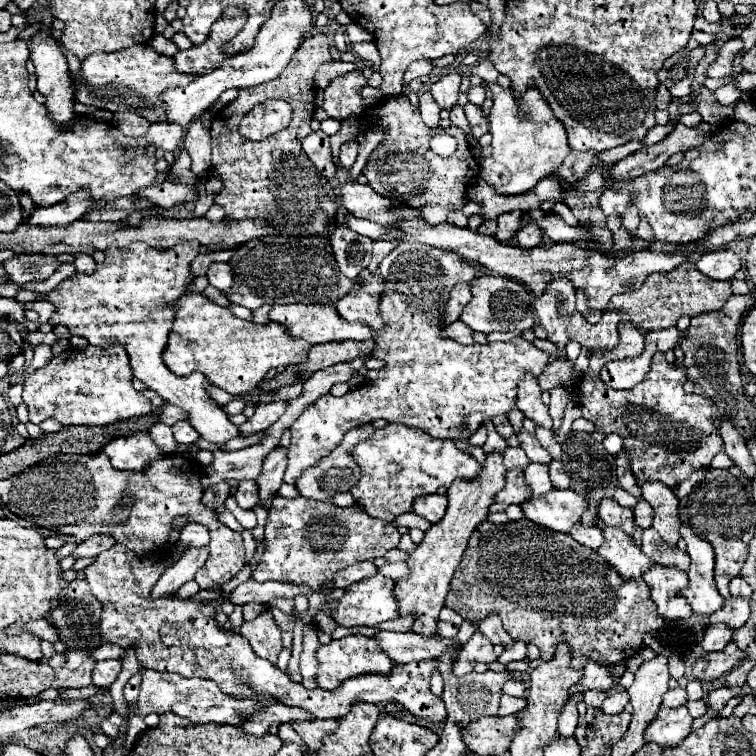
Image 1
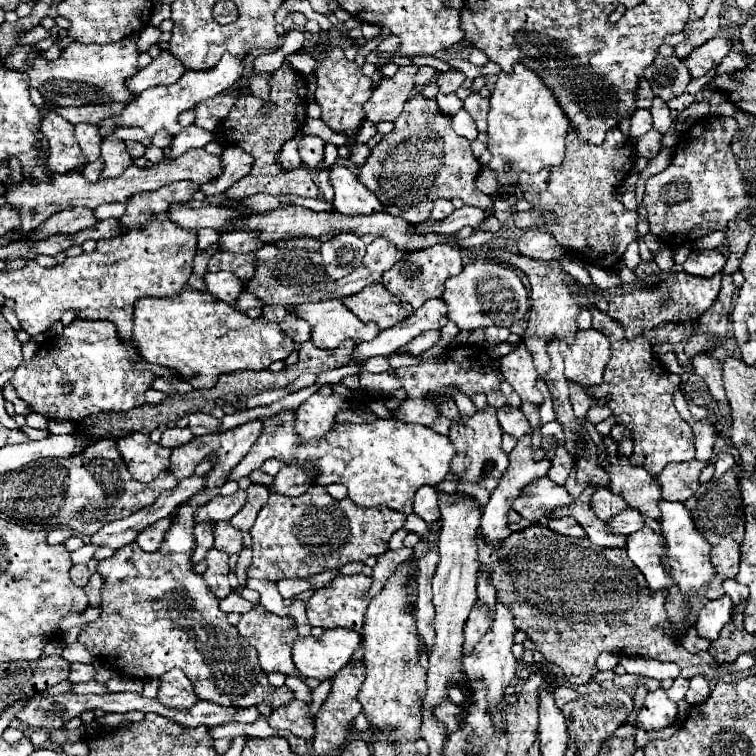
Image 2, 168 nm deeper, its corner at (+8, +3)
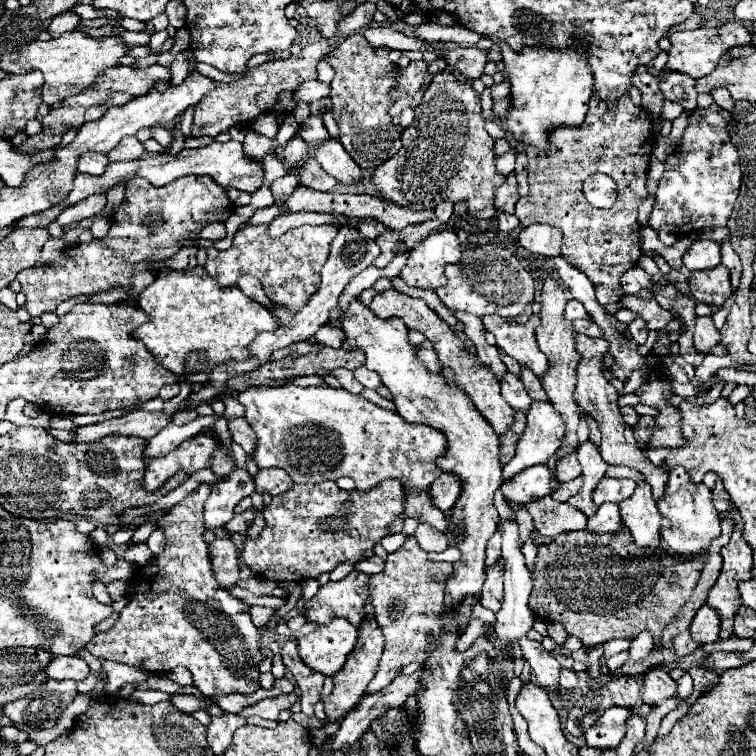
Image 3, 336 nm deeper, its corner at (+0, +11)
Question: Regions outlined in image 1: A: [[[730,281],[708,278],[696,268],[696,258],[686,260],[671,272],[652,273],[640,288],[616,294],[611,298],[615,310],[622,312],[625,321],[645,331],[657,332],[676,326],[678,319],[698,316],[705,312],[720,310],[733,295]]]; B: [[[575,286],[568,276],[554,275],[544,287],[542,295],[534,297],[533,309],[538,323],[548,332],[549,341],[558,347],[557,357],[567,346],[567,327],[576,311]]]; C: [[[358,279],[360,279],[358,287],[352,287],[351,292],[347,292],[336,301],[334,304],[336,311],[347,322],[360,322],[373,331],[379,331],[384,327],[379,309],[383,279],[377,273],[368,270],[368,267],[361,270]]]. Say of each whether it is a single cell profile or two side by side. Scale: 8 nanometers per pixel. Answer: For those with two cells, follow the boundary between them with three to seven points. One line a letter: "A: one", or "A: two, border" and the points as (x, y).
A: one
B: one
C: one

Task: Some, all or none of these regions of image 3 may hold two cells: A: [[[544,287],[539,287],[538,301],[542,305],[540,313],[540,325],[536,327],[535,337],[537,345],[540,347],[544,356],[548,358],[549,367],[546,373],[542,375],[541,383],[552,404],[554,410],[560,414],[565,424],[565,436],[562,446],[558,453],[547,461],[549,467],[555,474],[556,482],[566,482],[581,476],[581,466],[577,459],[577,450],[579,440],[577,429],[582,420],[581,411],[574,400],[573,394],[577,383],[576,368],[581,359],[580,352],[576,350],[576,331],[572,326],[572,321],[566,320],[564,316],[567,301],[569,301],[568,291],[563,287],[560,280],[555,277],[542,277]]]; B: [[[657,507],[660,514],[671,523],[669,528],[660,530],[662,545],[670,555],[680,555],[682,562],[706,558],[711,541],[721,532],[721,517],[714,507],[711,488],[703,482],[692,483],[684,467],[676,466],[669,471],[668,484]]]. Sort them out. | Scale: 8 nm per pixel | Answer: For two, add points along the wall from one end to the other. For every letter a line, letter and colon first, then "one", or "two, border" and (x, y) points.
A: two, border (576, 451), (572, 450), (563, 455), (555, 463), (554, 472)
B: one

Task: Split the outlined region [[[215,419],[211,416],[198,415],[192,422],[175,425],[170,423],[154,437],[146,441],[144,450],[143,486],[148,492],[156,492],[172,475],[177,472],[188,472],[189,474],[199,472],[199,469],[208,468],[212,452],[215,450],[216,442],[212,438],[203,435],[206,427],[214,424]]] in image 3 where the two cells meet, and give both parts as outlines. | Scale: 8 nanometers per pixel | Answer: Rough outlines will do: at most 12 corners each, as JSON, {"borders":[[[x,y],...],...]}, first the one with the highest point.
{"borders":[[[198,415],[170,423],[146,441],[144,459],[161,457],[215,423]],[[199,433],[144,461],[143,486],[156,492],[177,472],[208,468],[216,442]]]}

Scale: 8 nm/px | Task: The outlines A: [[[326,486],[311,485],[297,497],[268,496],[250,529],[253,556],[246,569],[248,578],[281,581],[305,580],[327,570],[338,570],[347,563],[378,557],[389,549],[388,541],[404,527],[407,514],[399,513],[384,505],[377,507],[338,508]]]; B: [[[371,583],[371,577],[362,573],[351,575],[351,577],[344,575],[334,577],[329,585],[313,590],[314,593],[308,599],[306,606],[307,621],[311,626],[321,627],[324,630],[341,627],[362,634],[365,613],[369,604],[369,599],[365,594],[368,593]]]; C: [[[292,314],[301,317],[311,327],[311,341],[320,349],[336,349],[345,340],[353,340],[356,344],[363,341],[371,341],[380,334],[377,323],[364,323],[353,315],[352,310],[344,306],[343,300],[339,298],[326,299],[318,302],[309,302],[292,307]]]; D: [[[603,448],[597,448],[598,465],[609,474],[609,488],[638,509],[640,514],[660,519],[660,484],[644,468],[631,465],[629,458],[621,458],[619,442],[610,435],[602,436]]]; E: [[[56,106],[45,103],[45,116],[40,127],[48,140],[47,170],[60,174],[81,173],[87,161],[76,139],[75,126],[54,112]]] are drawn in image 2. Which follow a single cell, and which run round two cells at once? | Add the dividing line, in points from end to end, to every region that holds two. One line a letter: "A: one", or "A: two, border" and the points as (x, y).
A: one
B: one
C: one
D: one
E: one

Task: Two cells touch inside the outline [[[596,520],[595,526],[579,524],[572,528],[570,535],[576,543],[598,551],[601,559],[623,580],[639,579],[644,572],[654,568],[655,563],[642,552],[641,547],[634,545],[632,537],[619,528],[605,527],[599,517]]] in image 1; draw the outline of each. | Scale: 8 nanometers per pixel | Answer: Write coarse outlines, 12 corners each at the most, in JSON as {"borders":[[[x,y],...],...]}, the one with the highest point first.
{"borders":[[[596,525],[598,554],[623,580],[639,579],[655,563],[619,528]],[[579,524],[570,535],[576,543],[599,551],[605,541],[604,531],[597,525]]]}

